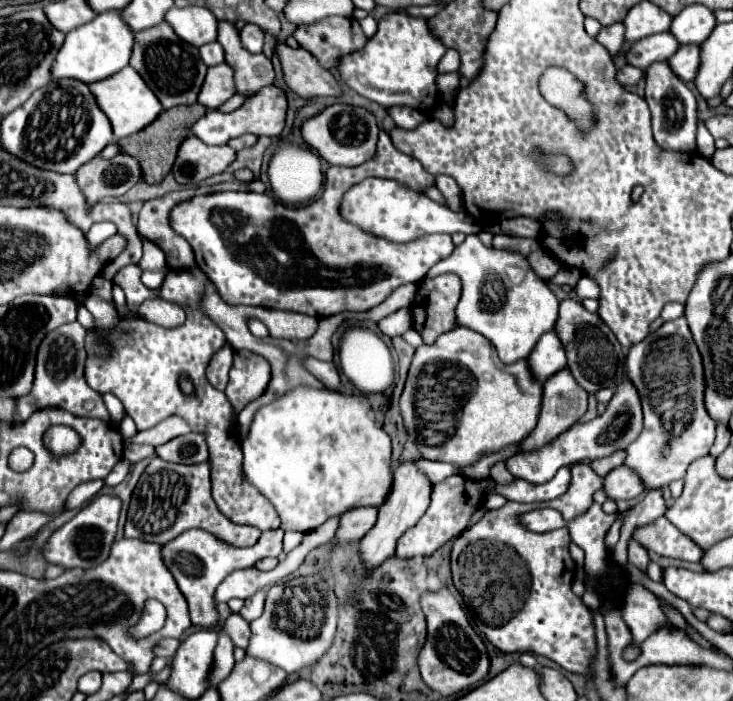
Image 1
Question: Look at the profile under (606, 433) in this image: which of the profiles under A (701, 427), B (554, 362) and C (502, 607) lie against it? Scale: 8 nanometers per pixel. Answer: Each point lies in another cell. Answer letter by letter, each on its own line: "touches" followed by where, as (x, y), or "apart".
A: touches (641, 409)
B: apart
C: touches (580, 462)

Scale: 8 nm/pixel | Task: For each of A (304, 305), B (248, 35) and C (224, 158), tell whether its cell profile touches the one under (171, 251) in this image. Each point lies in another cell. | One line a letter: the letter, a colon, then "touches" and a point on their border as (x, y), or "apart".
A: touches (196, 196)
B: apart
C: touches (194, 186)

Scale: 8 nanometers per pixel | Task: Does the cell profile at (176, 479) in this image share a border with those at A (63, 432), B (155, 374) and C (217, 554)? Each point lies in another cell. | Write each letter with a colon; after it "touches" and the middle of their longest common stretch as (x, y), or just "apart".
A: apart
B: touches (219, 508)
C: touches (215, 538)

